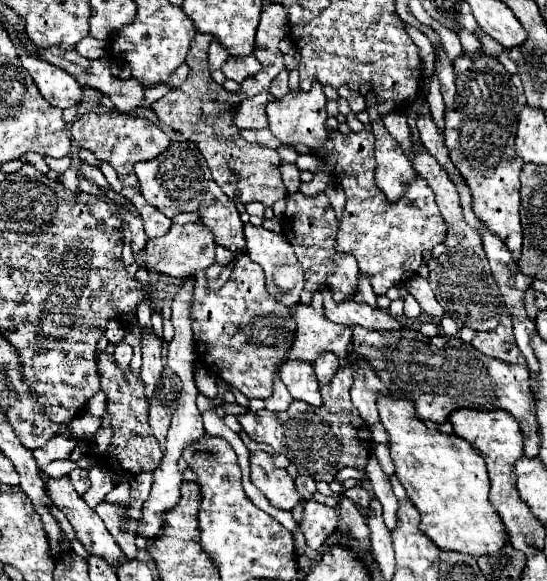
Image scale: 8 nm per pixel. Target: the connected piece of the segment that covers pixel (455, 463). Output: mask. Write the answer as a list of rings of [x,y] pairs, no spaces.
[[[380,395],[378,411],[390,435],[388,445],[396,465],[396,477],[420,511],[420,529],[444,551],[458,551],[472,557],[498,553],[506,545],[508,531],[488,501],[490,481],[484,457],[458,435],[428,429],[414,415],[412,401]]]

